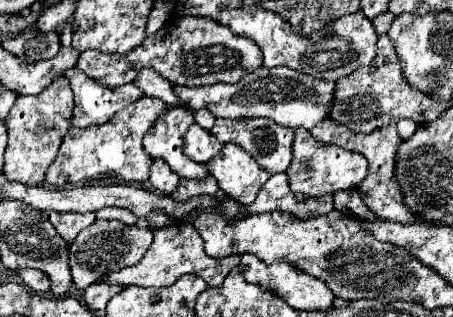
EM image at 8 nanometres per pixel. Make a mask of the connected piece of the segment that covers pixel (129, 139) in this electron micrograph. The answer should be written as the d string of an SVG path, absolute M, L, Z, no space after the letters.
M142 96L140 100L136 100L136 104L130 104L128 108L116 112L116 116L108 120L108 124L98 124L92 128L70 128L60 144L56 160L50 164L46 172L46 182L54 186L64 186L68 182L74 184L80 180L96 178L98 174L116 174L126 182L140 186L146 184L152 158L144 152L142 138L148 132L148 128L152 128L152 124L156 124L156 120L164 116L166 108L168 104L164 104L162 100Z

